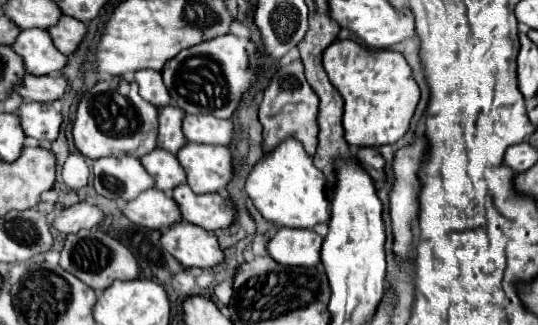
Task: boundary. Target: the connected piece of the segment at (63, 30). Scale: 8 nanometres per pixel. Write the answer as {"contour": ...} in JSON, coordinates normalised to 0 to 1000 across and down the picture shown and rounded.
{"contour":[[[115,49],[104,80],[89,86],[89,105],[93,105],[100,142],[115,166],[130,166],[130,160],[138,160],[145,148],[149,123],[156,117],[160,80],[149,62],[138,62],[130,49]]]}

